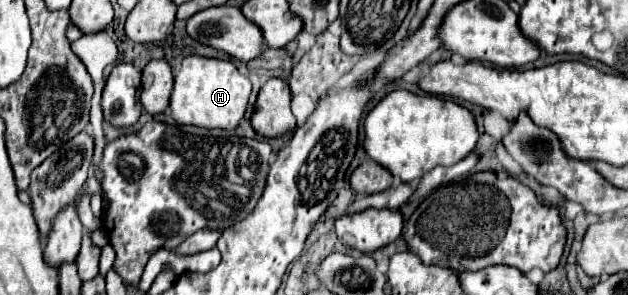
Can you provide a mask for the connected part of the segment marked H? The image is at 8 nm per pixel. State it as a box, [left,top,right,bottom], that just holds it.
[171,54,251,130]

